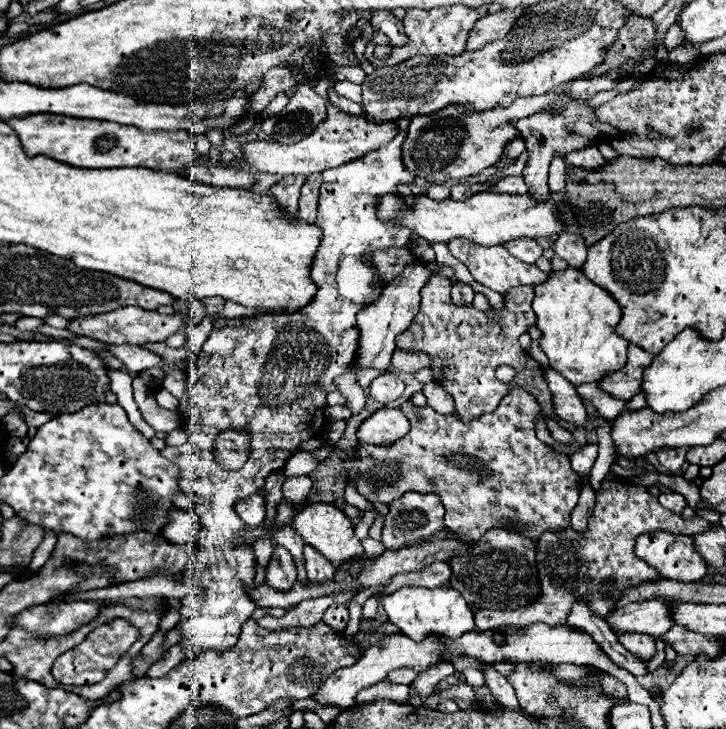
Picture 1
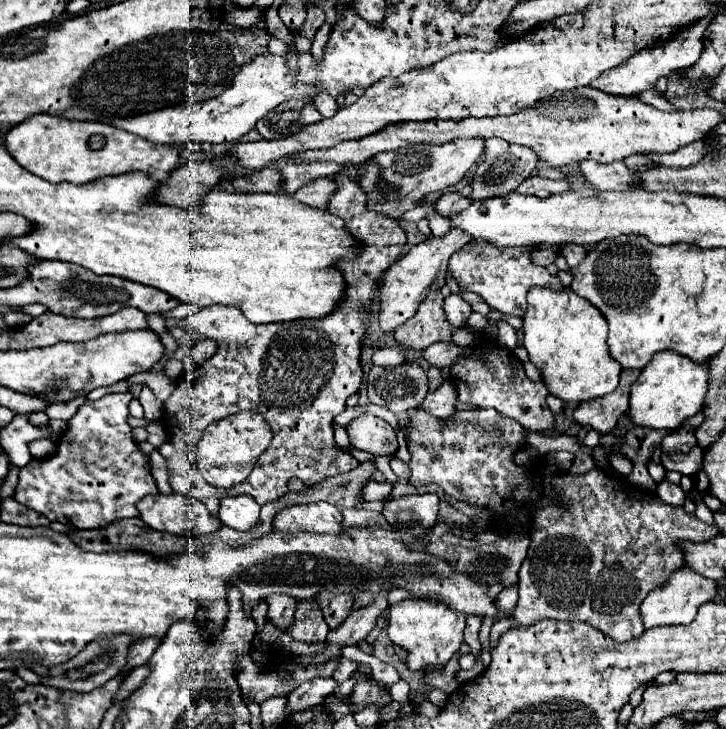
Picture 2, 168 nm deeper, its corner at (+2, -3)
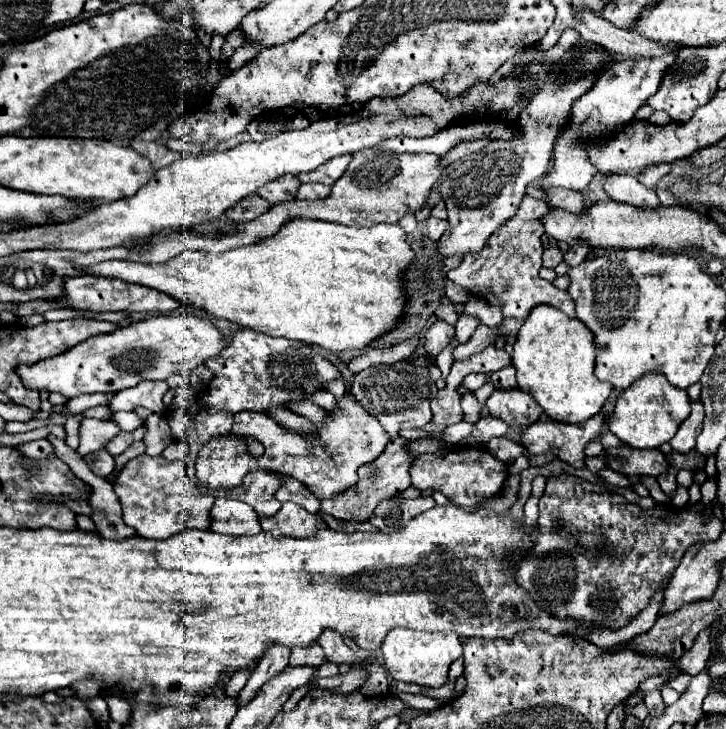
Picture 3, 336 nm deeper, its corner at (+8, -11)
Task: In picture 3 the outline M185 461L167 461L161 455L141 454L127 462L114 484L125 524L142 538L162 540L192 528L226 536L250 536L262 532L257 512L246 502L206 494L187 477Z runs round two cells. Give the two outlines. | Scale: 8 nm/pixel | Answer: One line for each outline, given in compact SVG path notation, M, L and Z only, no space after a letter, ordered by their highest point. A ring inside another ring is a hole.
M141 454L127 462L114 484L120 500L125 524L134 528L142 538L162 540L184 531L185 528L210 531L209 511L215 494L206 494L194 480L187 477L185 461L167 461L161 455Z
M215 495L209 511L210 531L226 536L250 536L262 532L257 512L246 502Z

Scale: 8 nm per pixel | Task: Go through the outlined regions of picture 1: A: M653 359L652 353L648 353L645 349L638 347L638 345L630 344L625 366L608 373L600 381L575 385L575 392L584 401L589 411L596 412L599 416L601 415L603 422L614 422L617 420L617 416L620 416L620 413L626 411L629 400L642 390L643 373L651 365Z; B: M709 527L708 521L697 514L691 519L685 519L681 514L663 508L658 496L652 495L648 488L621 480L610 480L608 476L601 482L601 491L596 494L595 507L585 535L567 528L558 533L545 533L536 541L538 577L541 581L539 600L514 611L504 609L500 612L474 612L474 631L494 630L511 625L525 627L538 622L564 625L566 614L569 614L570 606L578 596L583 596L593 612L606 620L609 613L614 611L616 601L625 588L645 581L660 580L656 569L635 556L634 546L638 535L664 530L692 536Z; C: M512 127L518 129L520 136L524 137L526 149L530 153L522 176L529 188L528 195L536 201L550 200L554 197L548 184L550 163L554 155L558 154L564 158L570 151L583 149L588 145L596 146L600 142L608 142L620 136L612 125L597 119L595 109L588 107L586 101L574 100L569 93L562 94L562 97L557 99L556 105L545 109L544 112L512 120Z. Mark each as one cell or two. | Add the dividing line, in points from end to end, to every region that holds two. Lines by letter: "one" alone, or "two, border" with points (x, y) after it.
A: two, border (600, 381), (599, 384), (605, 390), (616, 397), (623, 397), (628, 401)
B: one
C: one

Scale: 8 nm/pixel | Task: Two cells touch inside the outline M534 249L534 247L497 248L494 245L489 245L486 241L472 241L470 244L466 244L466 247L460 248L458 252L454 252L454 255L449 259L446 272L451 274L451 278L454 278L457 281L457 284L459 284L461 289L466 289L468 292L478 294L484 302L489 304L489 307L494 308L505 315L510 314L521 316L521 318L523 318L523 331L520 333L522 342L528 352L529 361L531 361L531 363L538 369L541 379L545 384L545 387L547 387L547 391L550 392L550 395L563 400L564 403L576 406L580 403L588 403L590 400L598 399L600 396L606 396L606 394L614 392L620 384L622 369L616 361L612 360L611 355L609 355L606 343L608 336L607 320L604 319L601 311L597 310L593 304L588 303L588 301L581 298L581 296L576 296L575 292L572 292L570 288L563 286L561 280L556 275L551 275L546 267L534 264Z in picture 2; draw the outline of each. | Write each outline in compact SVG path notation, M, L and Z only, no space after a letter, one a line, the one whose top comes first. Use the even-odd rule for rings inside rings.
M472 241L470 244L466 244L466 247L460 248L458 252L454 252L454 255L449 259L446 272L451 274L451 278L457 281L461 289L478 294L484 302L489 304L489 307L505 315L510 314L523 318L528 308L526 297L530 288L544 287L557 292L566 288L556 275L551 275L547 271L546 267L534 264L534 249L534 247L497 248L494 245L489 245L486 241Z
M544 287L530 288L526 299L528 308L523 316L523 331L520 334L529 361L538 369L550 395L576 406L614 392L620 384L622 369L609 355L606 343L608 325L601 311L581 296L576 296L568 287L559 292Z

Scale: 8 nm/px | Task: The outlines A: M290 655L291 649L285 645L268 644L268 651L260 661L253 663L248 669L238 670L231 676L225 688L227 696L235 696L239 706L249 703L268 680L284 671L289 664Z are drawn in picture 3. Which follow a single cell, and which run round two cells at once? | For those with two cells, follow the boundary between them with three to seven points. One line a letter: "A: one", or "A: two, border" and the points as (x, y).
A: two, border (257, 662), (245, 685), (238, 692), (237, 698)

